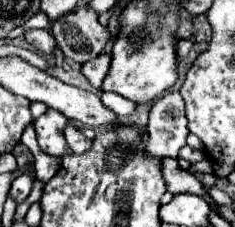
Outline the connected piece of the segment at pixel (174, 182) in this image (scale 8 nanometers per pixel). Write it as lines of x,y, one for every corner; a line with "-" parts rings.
162,158
162,174
164,174
164,180
166,180
168,192
172,192
172,194
182,194
182,192
200,194
200,196
204,196
208,202
212,202
212,198
204,192
200,180
198,180
194,174
182,170
176,160
172,160
172,158

